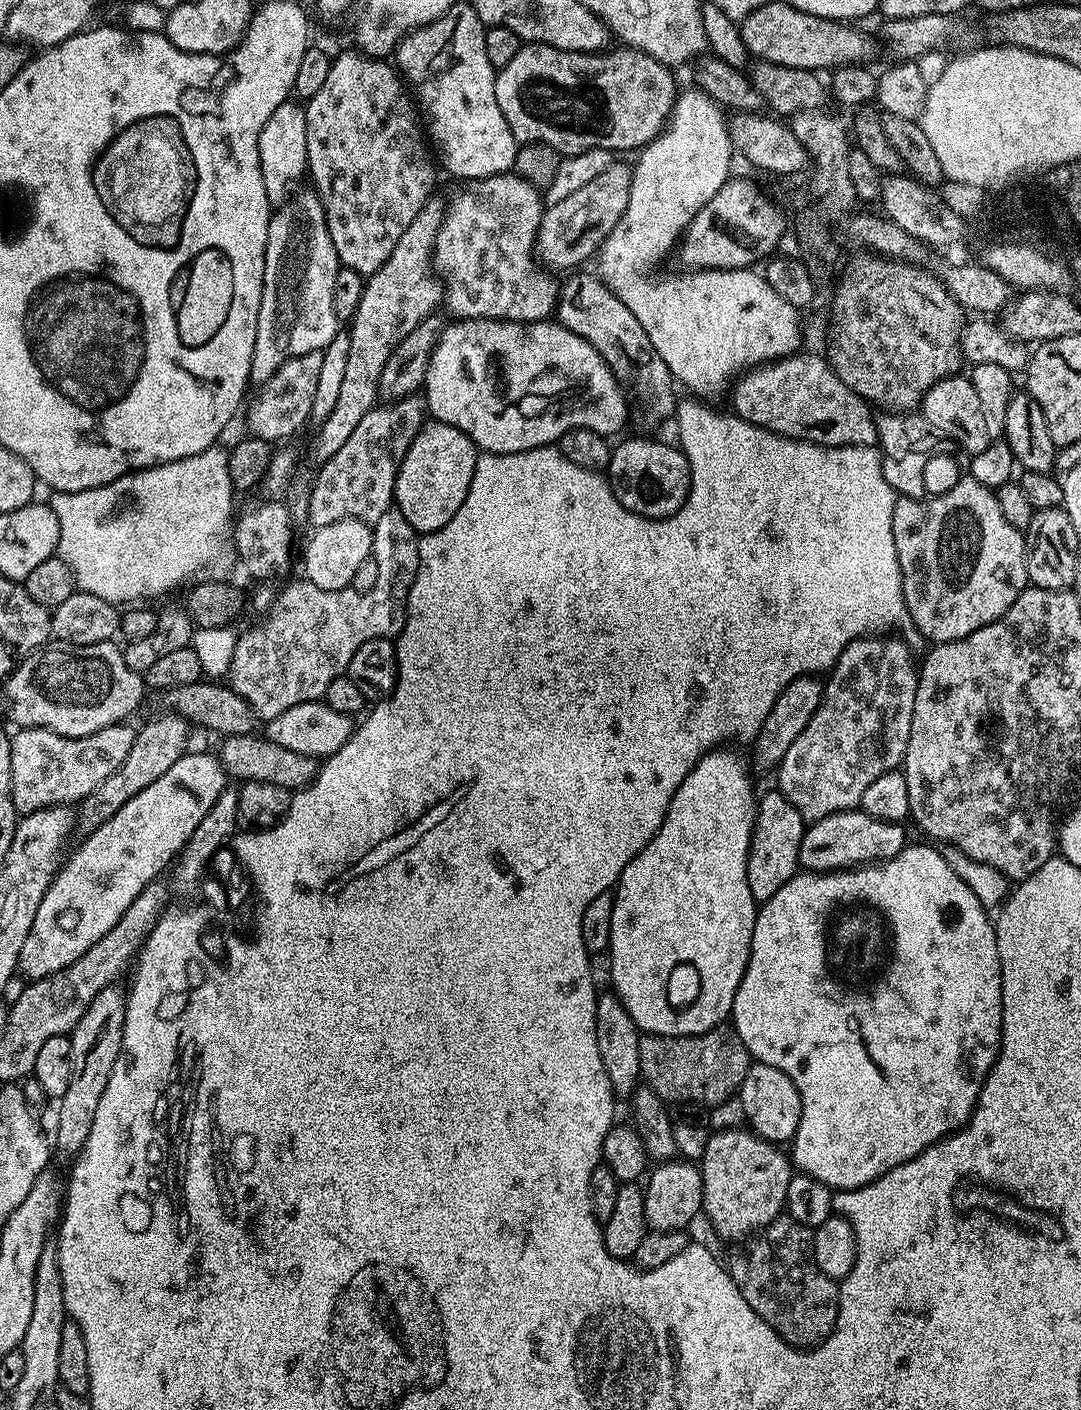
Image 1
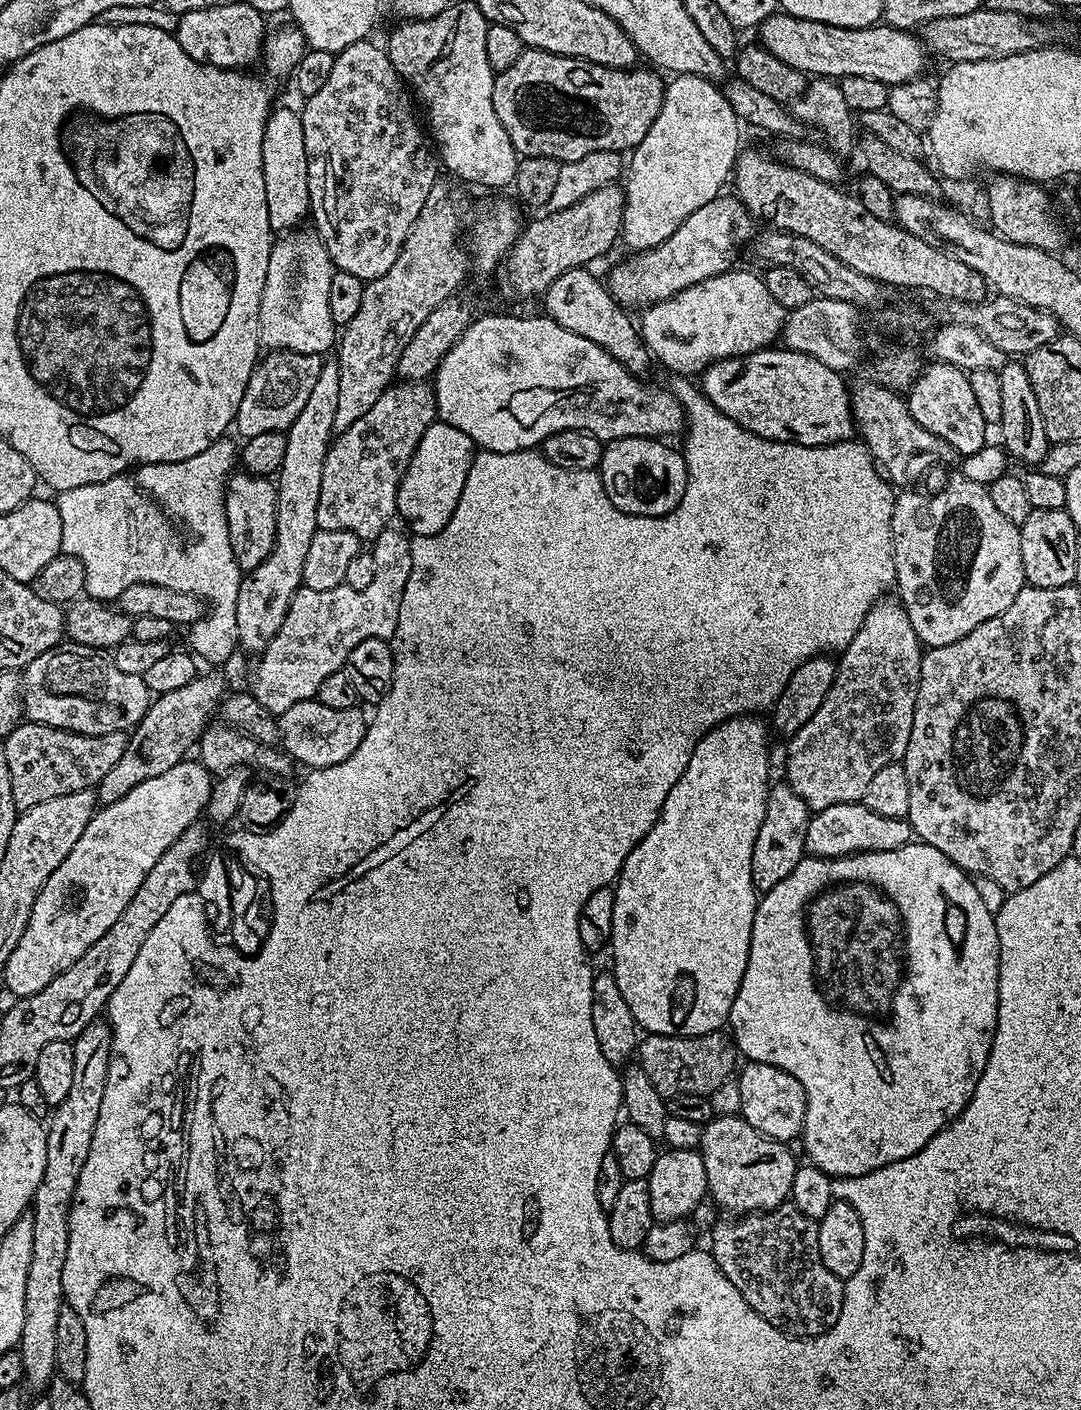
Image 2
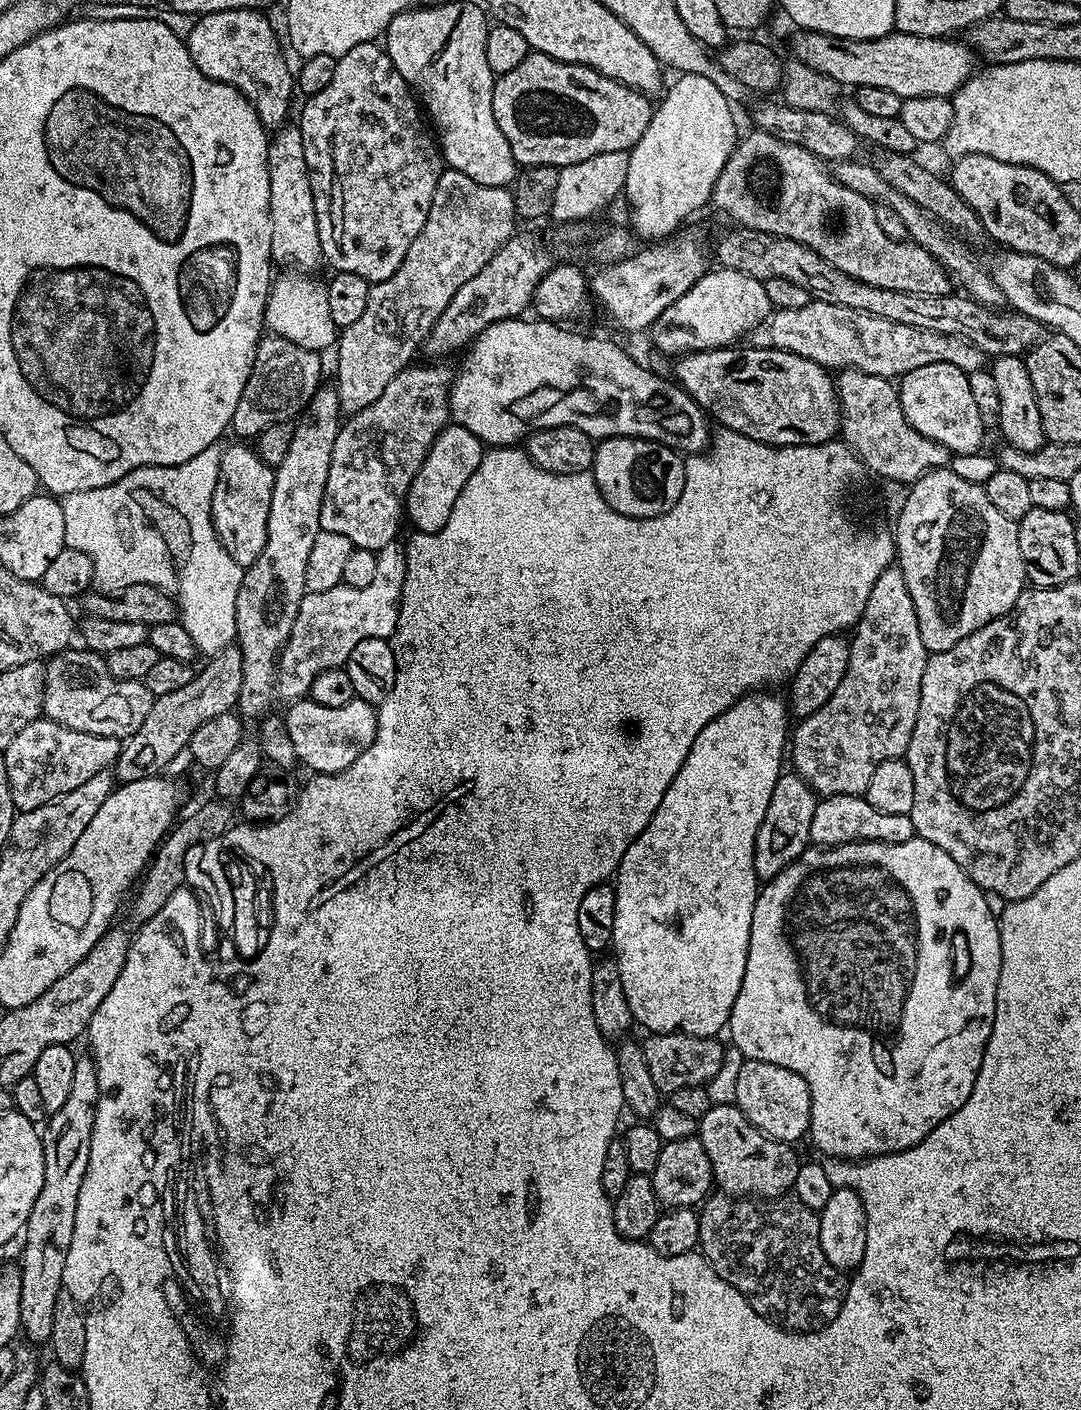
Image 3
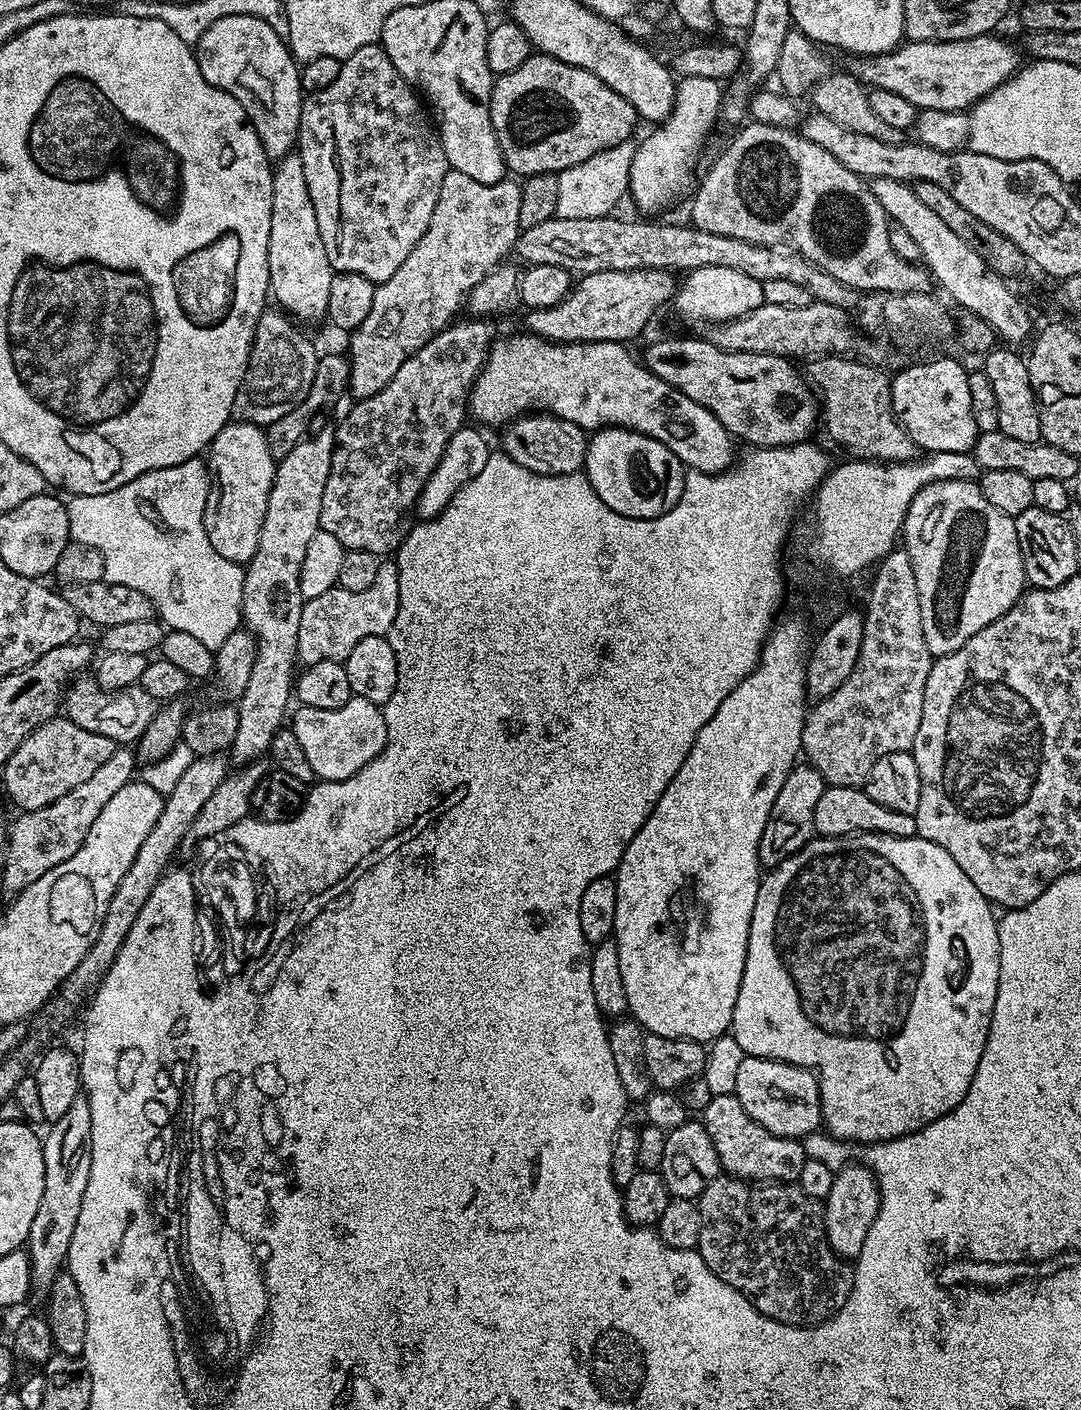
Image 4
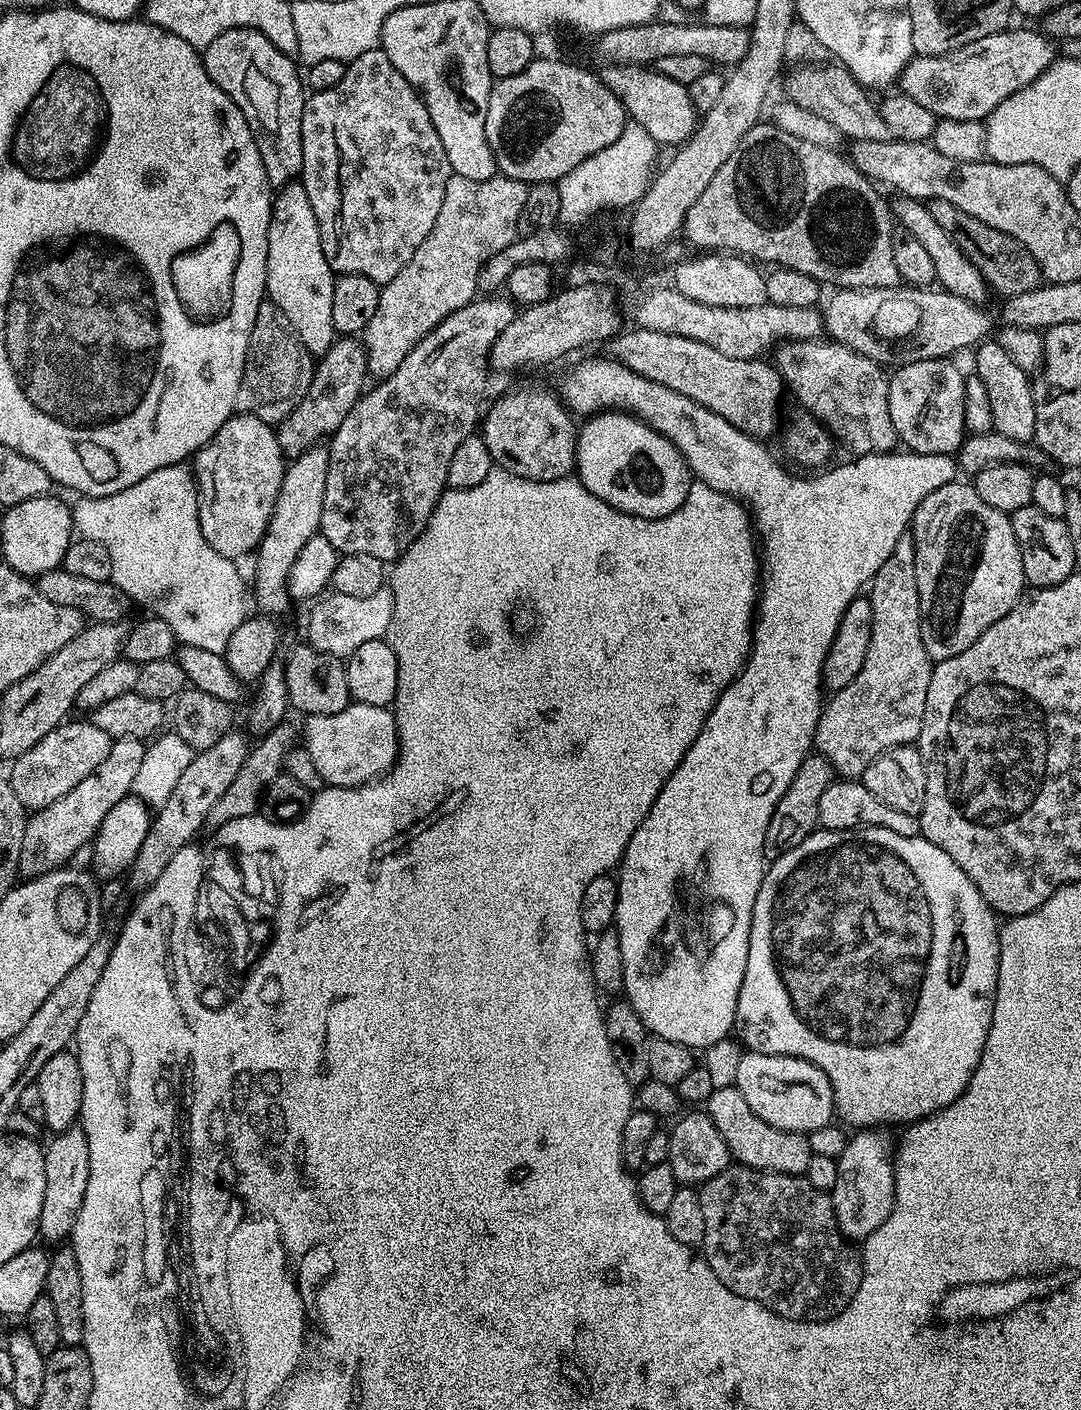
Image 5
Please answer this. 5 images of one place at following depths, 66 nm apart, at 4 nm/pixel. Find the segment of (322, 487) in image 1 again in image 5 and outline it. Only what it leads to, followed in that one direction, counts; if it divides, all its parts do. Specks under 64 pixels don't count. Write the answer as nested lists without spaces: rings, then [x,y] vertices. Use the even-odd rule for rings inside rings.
[[[488,294],[483,298],[472,300],[466,306],[462,306],[462,310],[454,310],[454,314],[450,314],[435,330],[430,334],[426,334],[426,338],[422,338],[422,342],[418,342],[418,346],[414,346],[414,350],[410,350],[410,354],[406,354],[402,366],[398,366],[398,370],[394,370],[394,374],[390,374],[384,380],[379,381],[375,385],[377,388],[369,387],[361,395],[360,401],[353,406],[350,414],[346,414],[342,426],[338,426],[338,430],[330,437],[330,443],[327,445],[330,470],[326,474],[326,495],[322,497],[322,518],[320,519],[319,535],[326,537],[330,542],[330,546],[336,548],[337,553],[346,556],[350,554],[370,554],[370,558],[395,562],[416,541],[416,536],[422,534],[422,530],[428,524],[428,519],[432,517],[433,510],[436,509],[440,496],[446,491],[450,458],[454,458],[454,450],[458,450],[458,446],[462,446],[465,438],[477,431],[478,421],[482,416],[480,395],[484,392],[484,379],[490,376],[488,354],[494,346],[498,334],[502,334],[502,330],[506,330],[506,326],[510,326],[510,322],[514,322],[518,311],[517,305],[511,299],[501,296],[500,294]]]

